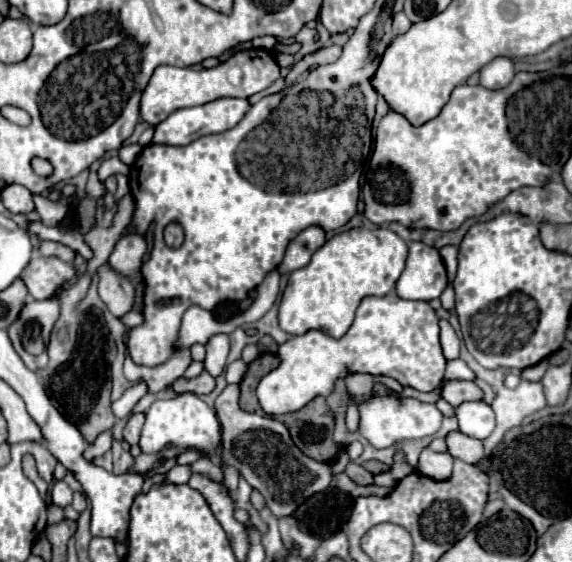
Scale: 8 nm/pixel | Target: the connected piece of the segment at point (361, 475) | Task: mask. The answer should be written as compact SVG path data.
M348 463L346 473L350 475L350 479L354 479L354 483L358 485L370 485L372 483L372 473L368 473L362 465L358 463Z

